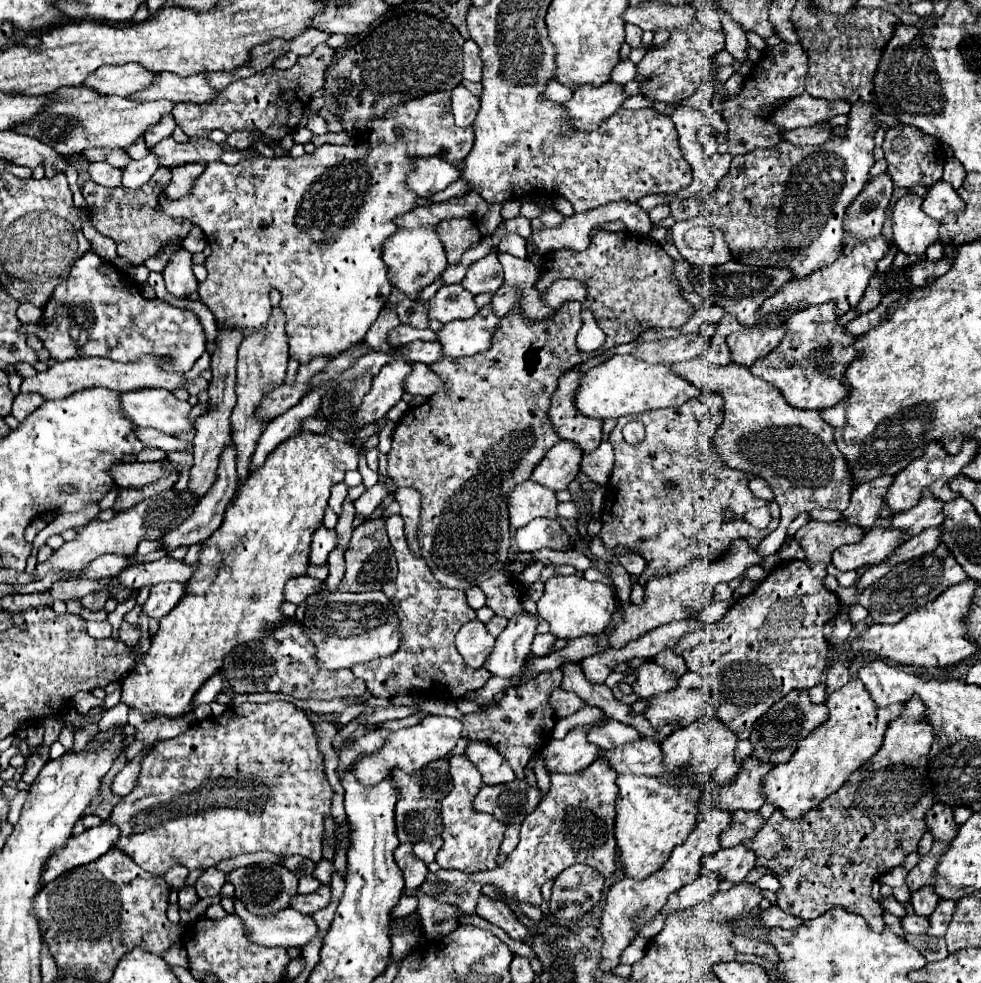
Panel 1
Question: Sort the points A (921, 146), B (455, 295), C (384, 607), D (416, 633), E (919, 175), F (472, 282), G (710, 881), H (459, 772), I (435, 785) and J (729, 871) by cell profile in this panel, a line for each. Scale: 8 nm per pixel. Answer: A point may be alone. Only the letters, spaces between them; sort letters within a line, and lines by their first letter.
A E
B
C
D
F
G
H
I
J

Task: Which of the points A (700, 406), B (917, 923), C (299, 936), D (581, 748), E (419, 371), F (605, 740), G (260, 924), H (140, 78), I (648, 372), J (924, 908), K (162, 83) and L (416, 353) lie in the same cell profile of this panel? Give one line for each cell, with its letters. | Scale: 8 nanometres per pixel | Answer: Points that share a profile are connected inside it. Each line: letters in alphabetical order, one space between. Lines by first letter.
A
B
C G
D
E
F
H
I
J
K
L

